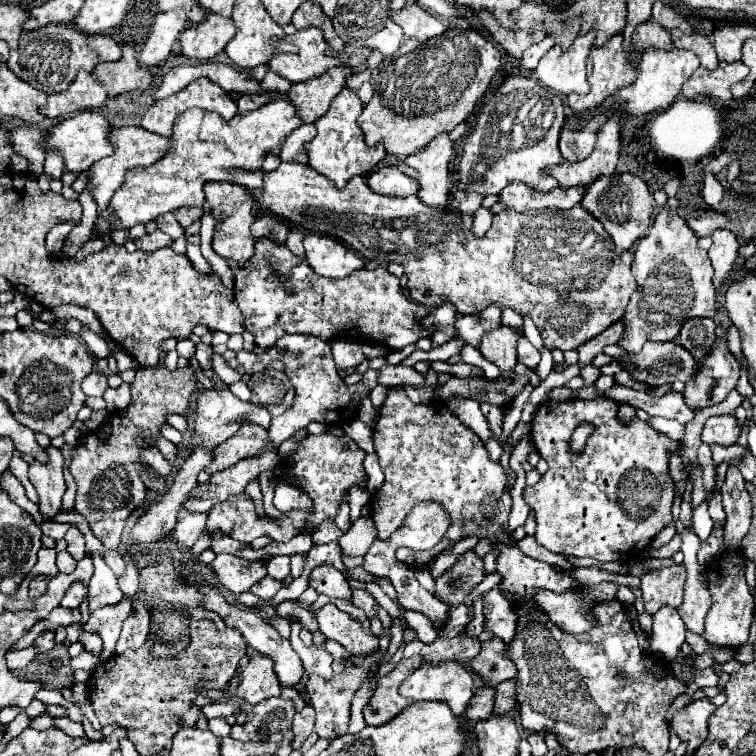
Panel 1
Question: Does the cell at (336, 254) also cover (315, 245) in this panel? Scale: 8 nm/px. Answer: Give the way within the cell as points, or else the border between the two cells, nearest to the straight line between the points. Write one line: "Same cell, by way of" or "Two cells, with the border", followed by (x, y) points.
Same cell, by way of (326, 251)

